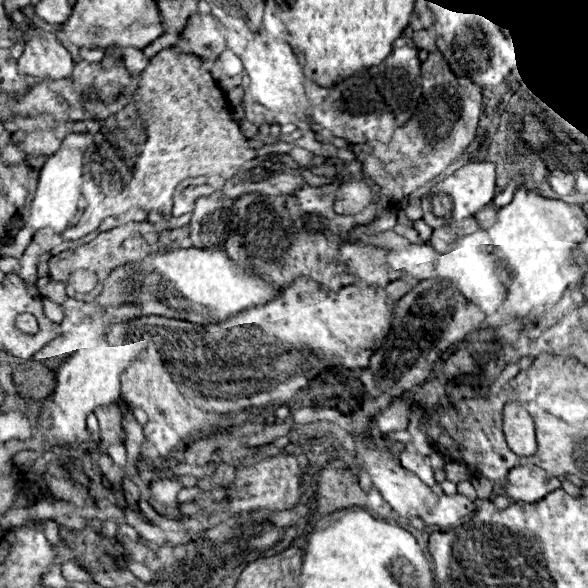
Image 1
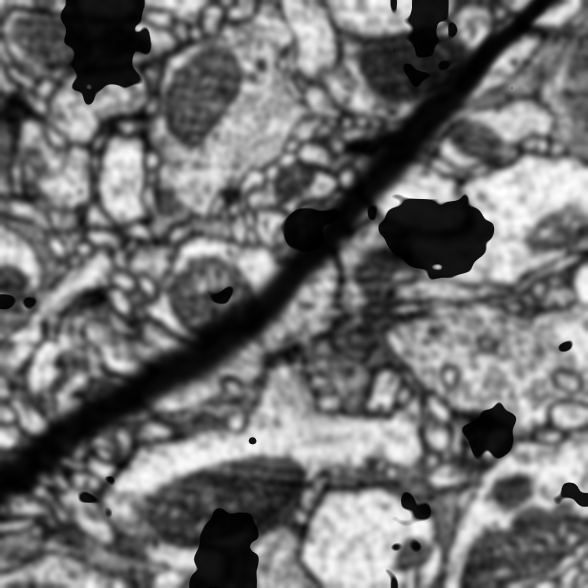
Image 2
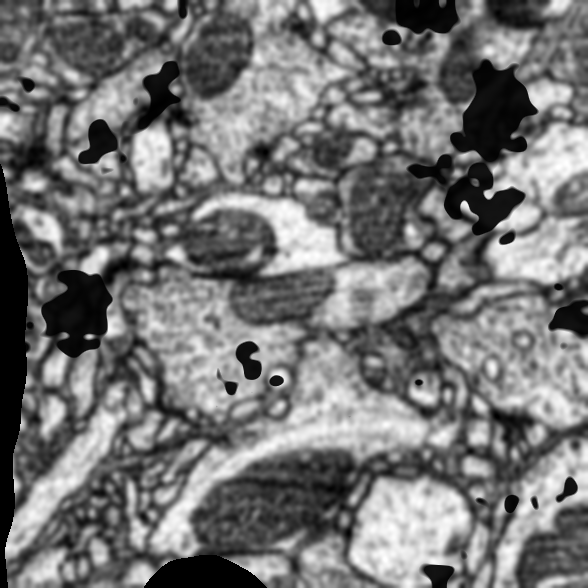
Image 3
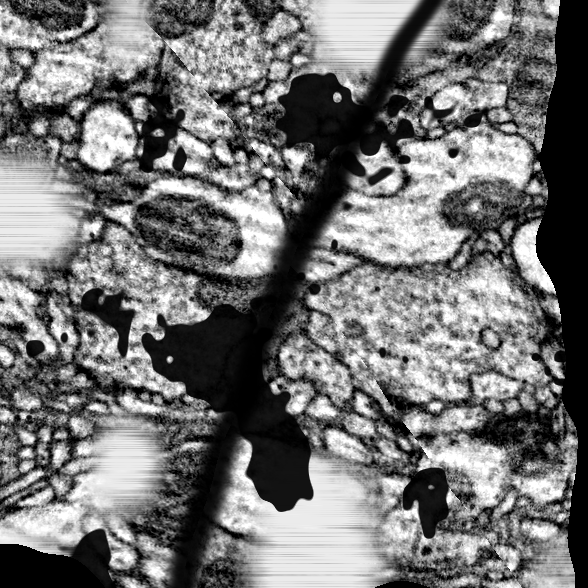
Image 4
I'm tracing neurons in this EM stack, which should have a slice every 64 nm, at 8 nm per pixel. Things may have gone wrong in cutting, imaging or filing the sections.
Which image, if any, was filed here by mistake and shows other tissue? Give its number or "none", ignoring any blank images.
none

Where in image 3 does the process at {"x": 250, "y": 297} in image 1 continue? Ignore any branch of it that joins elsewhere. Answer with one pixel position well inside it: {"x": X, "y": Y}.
{"x": 235, "y": 235}

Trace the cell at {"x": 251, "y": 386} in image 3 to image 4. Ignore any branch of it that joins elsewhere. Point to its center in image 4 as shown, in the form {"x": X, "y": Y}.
{"x": 146, "y": 325}

